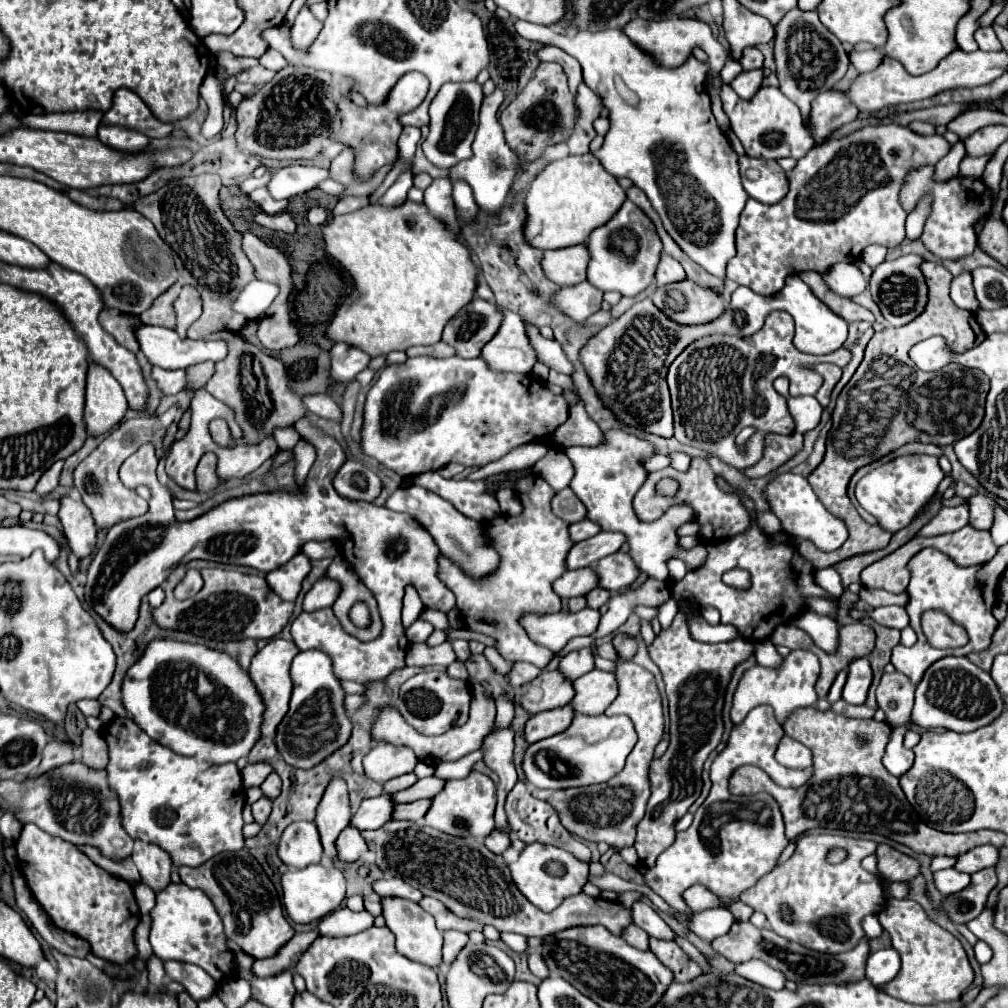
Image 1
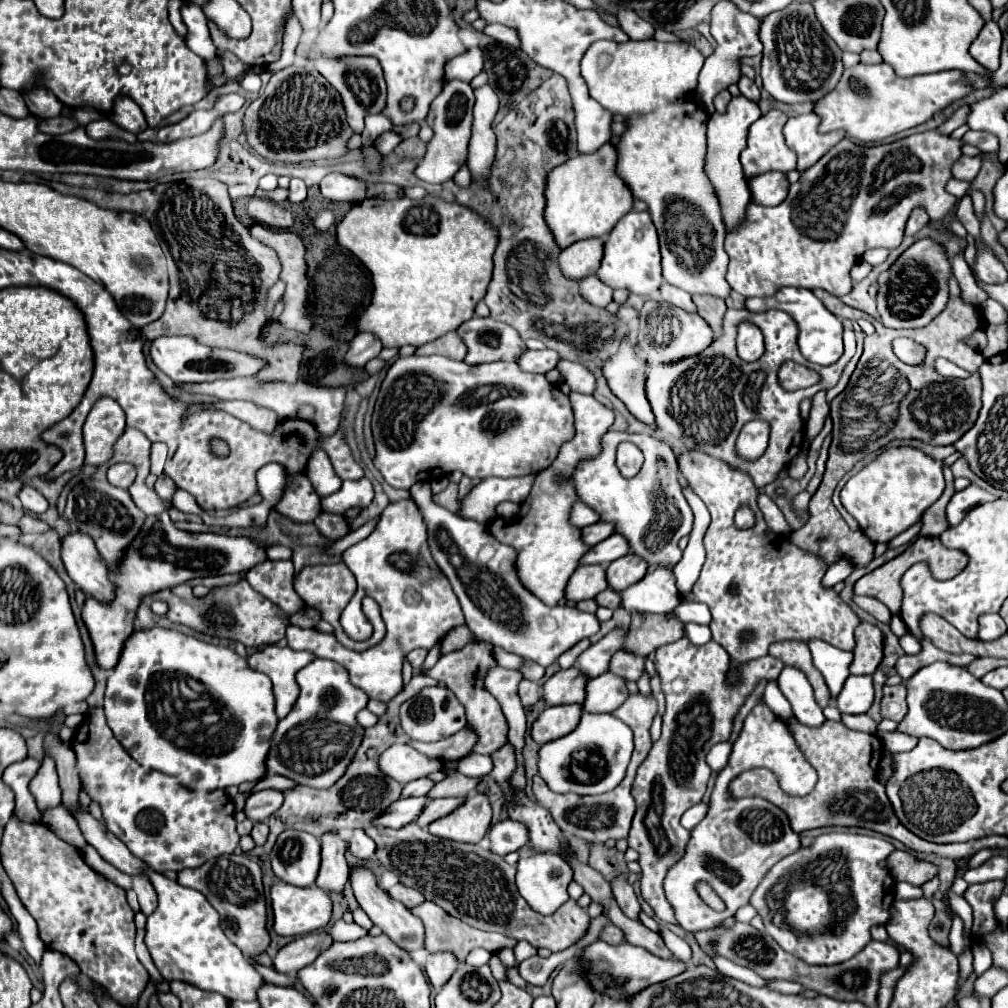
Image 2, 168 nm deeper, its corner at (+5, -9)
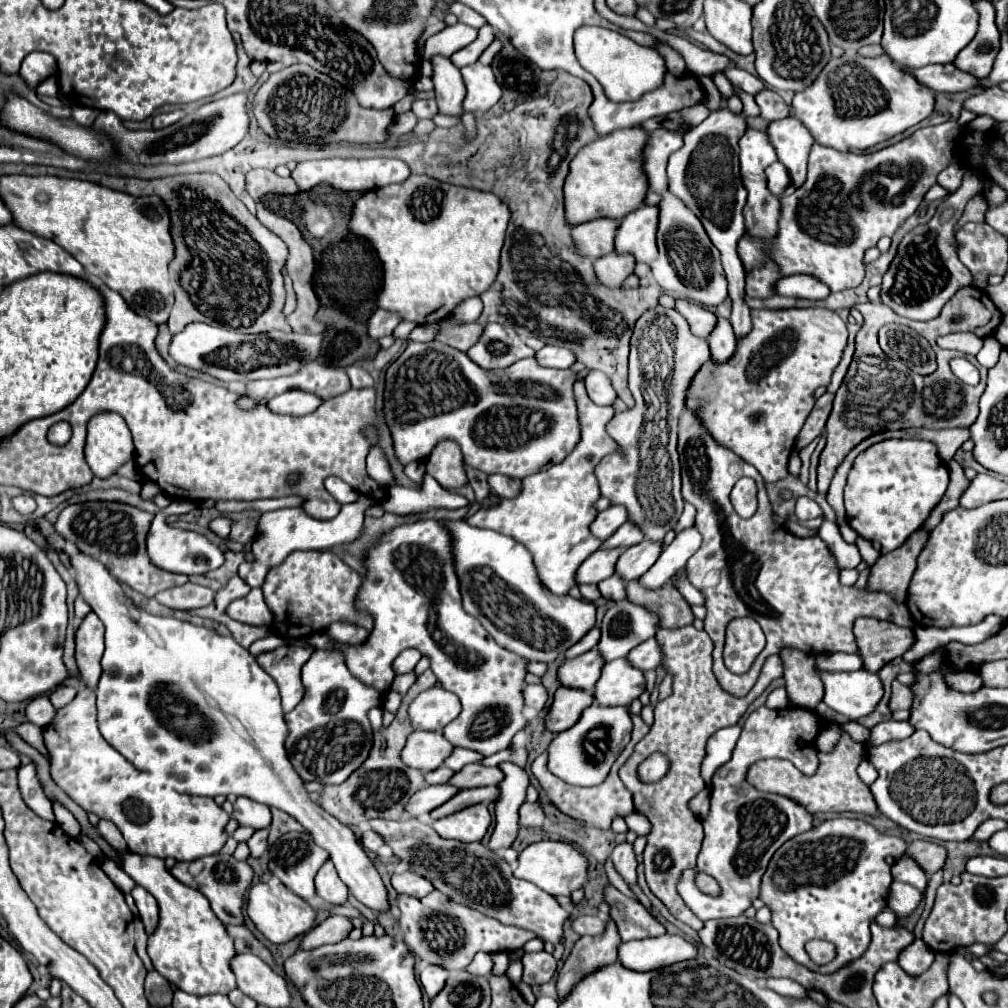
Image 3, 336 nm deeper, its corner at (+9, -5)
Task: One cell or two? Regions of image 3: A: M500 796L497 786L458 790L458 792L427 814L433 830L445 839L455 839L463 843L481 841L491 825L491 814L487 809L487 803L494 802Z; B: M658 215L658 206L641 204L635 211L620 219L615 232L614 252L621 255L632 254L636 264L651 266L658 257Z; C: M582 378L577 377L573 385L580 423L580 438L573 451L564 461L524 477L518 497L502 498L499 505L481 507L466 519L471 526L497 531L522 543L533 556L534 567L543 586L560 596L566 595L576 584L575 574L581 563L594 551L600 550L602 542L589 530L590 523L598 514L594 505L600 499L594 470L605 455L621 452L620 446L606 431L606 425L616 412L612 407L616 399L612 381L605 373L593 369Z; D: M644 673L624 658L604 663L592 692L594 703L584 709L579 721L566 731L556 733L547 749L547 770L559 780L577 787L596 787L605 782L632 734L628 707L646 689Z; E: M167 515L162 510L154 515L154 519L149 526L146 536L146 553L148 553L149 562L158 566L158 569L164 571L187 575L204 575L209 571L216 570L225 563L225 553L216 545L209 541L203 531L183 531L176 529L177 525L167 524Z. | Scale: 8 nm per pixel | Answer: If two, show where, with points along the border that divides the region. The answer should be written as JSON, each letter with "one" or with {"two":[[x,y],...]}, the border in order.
{"A":{"two":[[486,803],[470,804],[467,807],[430,821]]},"B":"one","C":{"two":[[583,380],[586,392],[594,402],[611,406]]},"D":{"two":[[594,702],[596,701],[603,706],[625,705],[627,707]]},"E":"one"}

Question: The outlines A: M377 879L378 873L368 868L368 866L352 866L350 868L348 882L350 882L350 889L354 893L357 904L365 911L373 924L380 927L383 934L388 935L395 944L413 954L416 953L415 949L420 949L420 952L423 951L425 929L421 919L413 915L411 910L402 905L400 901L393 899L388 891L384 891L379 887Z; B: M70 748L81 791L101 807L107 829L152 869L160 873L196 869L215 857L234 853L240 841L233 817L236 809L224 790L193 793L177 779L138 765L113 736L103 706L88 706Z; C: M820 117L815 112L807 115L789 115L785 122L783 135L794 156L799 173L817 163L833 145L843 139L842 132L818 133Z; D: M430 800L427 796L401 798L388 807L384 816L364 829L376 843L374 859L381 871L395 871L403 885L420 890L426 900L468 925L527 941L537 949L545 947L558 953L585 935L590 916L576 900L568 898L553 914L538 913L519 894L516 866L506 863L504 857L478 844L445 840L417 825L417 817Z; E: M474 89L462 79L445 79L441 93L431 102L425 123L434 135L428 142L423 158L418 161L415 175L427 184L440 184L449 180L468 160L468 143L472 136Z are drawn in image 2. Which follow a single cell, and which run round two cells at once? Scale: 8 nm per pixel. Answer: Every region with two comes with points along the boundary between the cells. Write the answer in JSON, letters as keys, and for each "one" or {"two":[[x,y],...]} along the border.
{"A":"one","B":"one","C":"one","D":{"two":[[415,822],[412,821],[396,828],[373,825]]},"E":"one"}

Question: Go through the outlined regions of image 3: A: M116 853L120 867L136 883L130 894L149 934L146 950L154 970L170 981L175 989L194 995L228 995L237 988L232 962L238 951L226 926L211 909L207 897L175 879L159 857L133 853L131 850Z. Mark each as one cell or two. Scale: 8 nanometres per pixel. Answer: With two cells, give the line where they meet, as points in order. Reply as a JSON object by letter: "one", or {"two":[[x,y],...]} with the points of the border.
{"A":{"two":[[136,885],[142,886],[157,903],[158,917],[150,934]]}}

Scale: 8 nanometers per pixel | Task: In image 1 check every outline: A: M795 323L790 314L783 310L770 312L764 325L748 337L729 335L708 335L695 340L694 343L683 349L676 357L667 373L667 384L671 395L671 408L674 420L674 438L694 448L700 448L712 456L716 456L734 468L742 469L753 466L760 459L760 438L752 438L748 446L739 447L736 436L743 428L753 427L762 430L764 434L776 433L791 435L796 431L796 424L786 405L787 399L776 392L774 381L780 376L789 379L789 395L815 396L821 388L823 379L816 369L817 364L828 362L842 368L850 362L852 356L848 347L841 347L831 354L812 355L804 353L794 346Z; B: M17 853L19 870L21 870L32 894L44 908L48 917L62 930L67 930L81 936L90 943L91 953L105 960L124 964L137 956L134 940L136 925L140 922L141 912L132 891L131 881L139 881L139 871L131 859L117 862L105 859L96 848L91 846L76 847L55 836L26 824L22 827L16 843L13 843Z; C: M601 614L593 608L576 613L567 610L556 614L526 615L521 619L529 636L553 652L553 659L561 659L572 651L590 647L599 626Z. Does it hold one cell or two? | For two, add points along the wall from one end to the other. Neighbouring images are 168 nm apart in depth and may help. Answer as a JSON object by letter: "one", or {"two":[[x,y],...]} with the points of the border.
{"A":"one","B":{"two":[[79,847],[99,867],[129,882]]},"C":{"two":[[592,635],[575,636],[553,653]]}}

